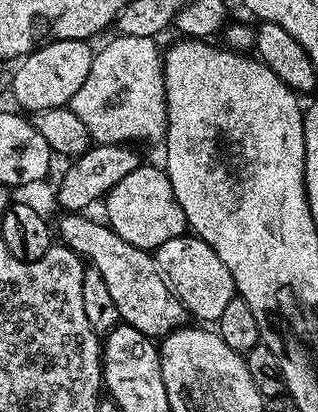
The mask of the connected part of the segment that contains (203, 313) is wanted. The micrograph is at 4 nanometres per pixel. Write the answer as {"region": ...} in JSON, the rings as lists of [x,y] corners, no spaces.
{"region":[[[187,234],[168,238],[164,246],[153,249],[154,264],[160,270],[164,282],[176,294],[176,298],[198,322],[217,322],[228,302],[236,295],[234,279],[228,274],[228,266],[220,262],[216,250],[199,236]]]}

